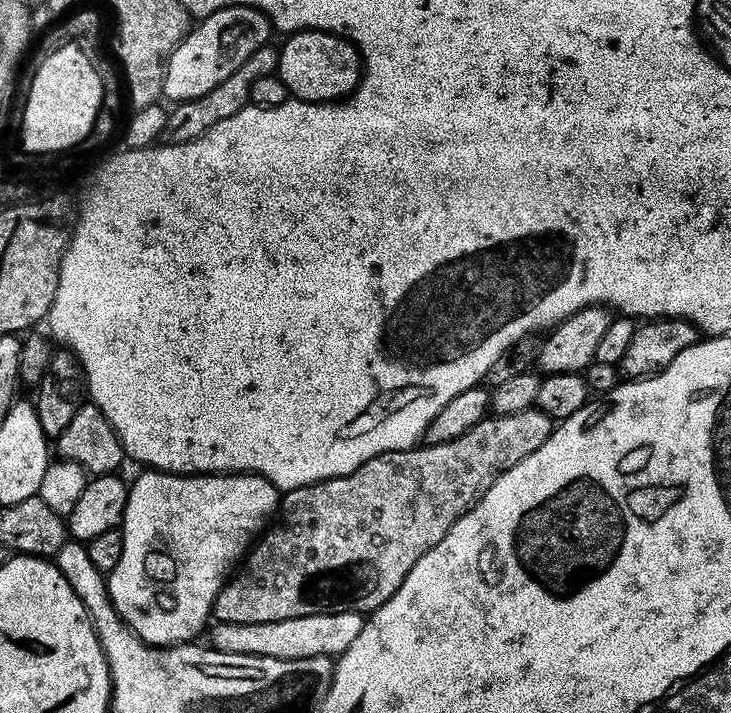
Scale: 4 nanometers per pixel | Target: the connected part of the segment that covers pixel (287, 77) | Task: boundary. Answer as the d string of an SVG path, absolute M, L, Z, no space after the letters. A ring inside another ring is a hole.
M310 28L302 32L291 33L284 45L279 45L280 66L278 74L282 82L286 82L289 93L295 99L305 100L311 104L327 104L343 100L352 95L356 85L360 83L362 61L360 52L355 44L347 36L337 36L334 32L319 32L316 28Z

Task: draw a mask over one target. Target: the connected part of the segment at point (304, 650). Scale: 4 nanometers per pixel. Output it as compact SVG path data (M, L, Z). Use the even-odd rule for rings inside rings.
M313 610L303 616L289 616L287 620L265 624L217 623L211 643L219 652L250 652L255 656L281 656L287 660L339 654L345 652L354 638L358 638L364 621L365 617L356 610Z

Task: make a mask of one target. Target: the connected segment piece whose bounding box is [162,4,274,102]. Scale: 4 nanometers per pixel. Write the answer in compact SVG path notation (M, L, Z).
M230 6L218 10L214 14L203 17L200 24L191 29L180 41L180 45L170 54L168 63L162 73L162 92L172 102L202 98L218 86L218 82L226 82L254 50L265 47L274 36L274 29L268 15L260 8L250 6Z

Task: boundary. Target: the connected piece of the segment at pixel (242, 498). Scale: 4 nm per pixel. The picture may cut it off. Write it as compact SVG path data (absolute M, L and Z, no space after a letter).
M144 470L136 481L131 481L128 489L128 501L124 511L122 531L122 558L118 558L118 566L107 573L108 597L116 607L116 612L123 618L125 624L147 644L153 646L171 646L183 644L197 639L196 635L204 628L204 623L212 616L212 603L220 592L220 585L228 579L230 573L237 567L238 561L249 551L250 545L261 535L262 529L273 519L279 505L281 493L264 476L255 472L209 472L207 474L181 474L179 472L161 472L159 470Z

